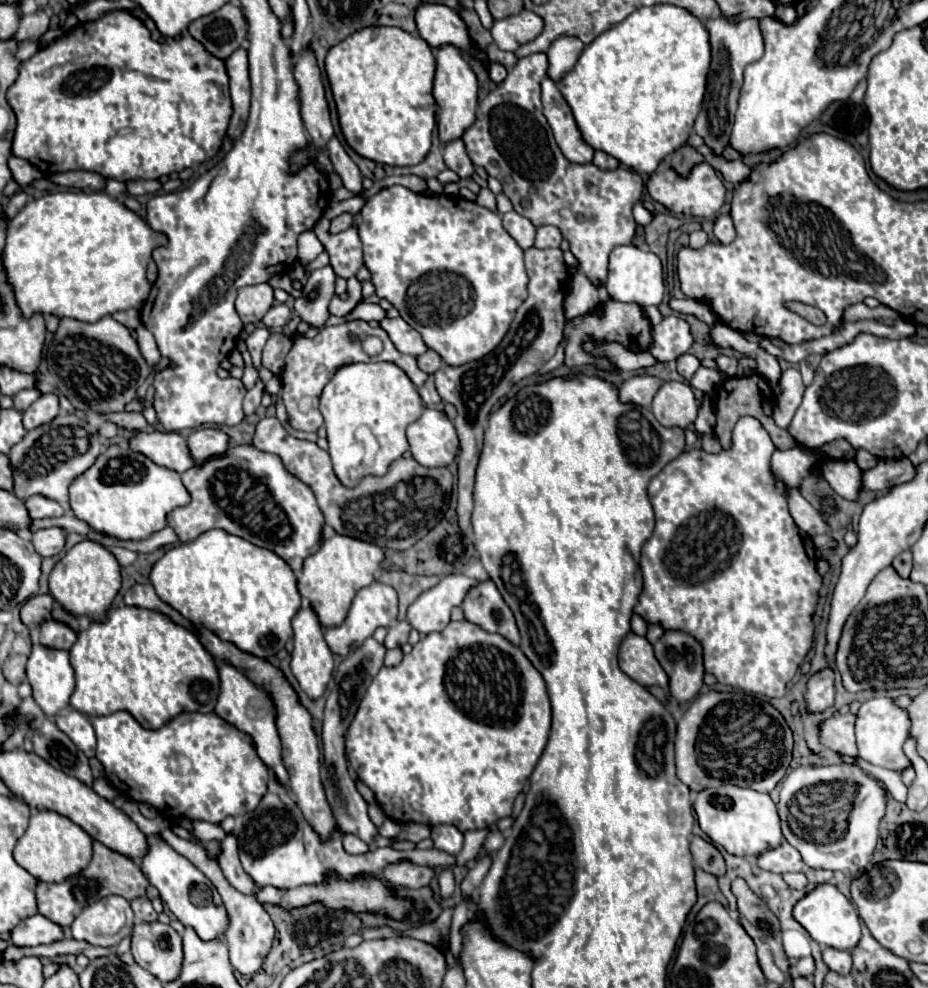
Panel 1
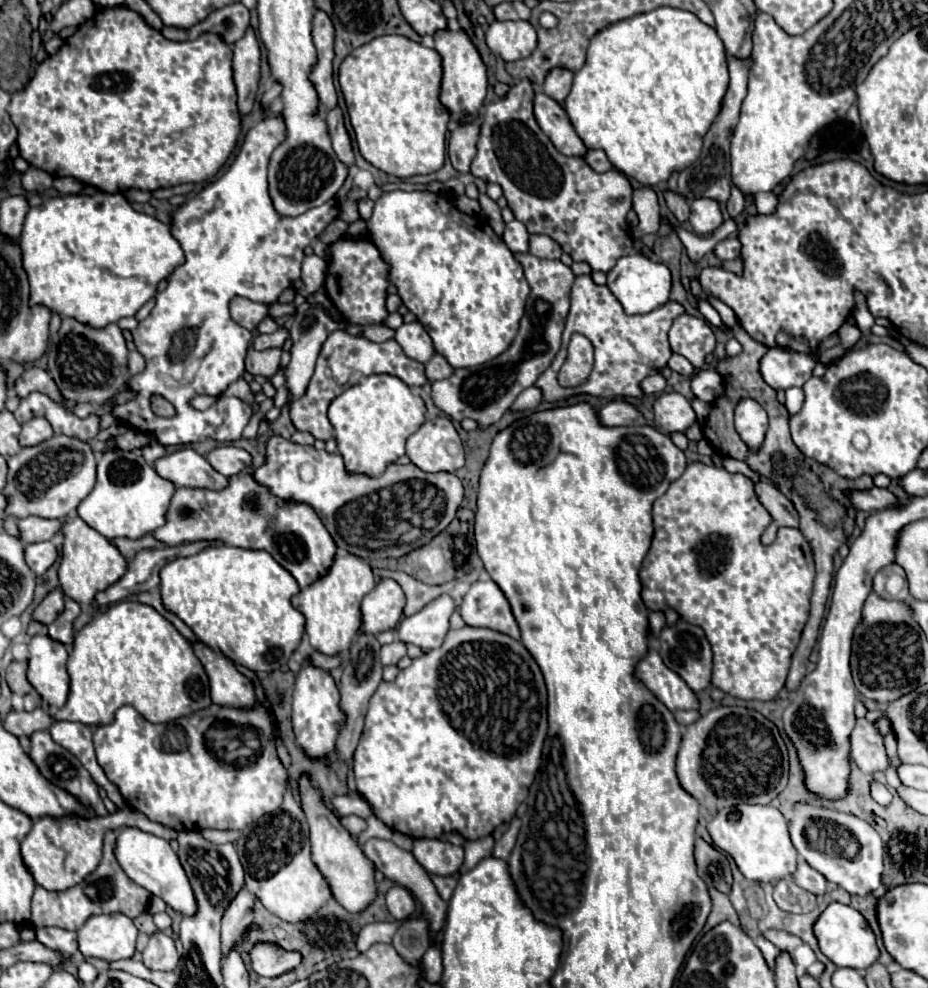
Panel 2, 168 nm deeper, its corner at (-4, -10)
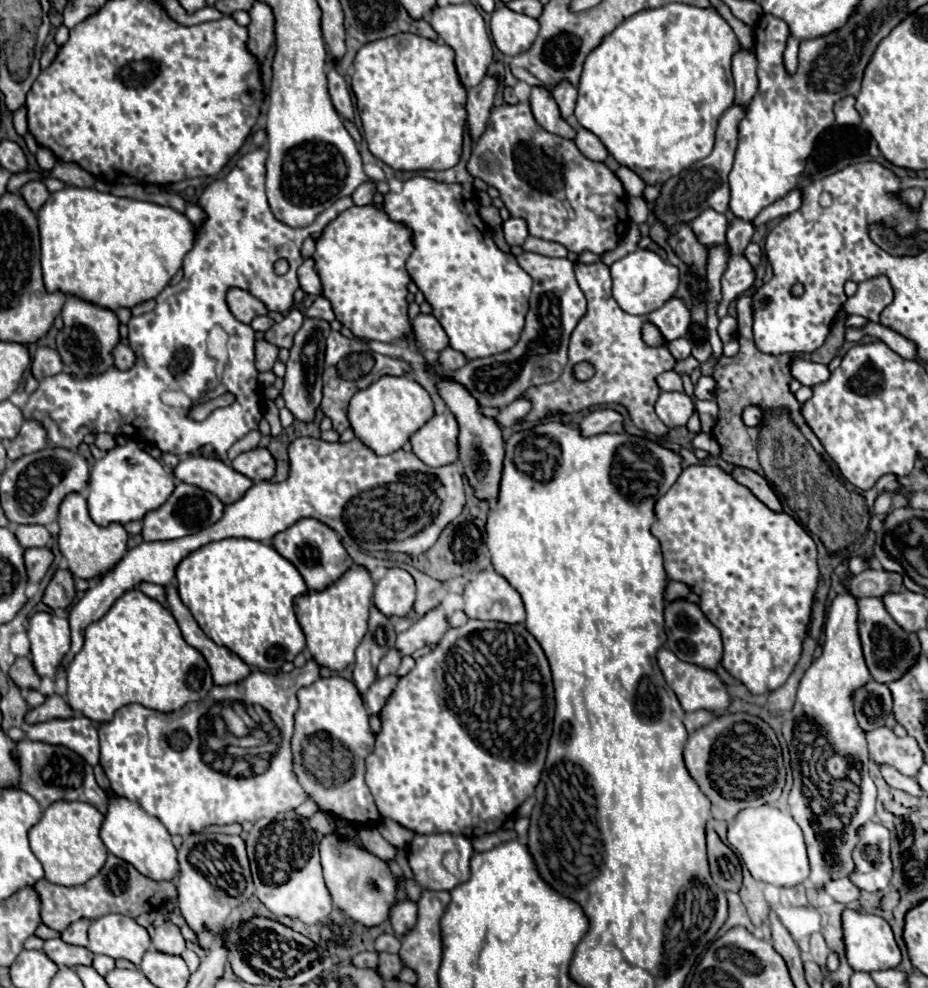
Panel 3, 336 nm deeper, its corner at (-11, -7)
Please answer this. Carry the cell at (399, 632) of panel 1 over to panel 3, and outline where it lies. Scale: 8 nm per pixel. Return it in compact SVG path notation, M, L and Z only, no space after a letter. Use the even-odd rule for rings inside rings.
M392 649L392 651L388 651L388 655L384 655L384 659L380 661L380 665L378 665L378 669L376 669L376 675L382 679L382 677L386 677L386 675L396 673L398 667L400 667L400 655L396 655L396 649Z

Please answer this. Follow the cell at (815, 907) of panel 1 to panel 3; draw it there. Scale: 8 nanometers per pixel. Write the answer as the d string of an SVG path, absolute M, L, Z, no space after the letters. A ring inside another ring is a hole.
M846 909L842 915L842 923L844 923L844 945L846 945L846 957L848 963L854 971L884 971L884 969L896 969L902 961L902 953L900 947L894 939L894 933L890 929L890 925L878 917L878 915L870 915L864 911L852 911Z

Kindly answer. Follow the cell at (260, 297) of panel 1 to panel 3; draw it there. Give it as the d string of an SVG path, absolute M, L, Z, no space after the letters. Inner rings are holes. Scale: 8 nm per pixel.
M230 289L226 293L226 303L228 303L232 315L242 323L250 323L254 317L268 313L264 303L260 303L254 295L250 295L244 289Z

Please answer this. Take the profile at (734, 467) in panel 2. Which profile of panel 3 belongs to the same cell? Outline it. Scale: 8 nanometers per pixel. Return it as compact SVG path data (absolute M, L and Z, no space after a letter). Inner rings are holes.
M696 433L694 439L692 439L692 445L694 445L694 449L704 449L704 451L708 451L712 457L718 457L718 453L720 453L716 441L714 441L712 435L708 435L708 433Z

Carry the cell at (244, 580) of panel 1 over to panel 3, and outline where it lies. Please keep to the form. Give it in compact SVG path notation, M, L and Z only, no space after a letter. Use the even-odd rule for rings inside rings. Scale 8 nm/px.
M252 539L212 541L182 559L180 567L176 569L176 581L184 605L192 611L206 637L210 637L216 645L228 647L246 665L262 671L280 671L286 661L294 661L294 657L304 649L306 639L294 615L294 599L304 595L308 589L298 569L272 545Z

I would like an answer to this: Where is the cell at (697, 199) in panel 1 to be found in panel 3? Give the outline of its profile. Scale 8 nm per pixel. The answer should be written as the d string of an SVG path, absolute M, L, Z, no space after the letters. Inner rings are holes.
M704 211L700 213L700 217L696 217L696 221L692 221L692 231L698 243L704 245L706 249L726 245L726 229L728 229L726 217L716 211Z

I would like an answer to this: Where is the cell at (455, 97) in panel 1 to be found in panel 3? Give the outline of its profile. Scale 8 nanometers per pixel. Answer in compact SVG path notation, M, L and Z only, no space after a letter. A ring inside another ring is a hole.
M470 1L460 3L460 5L446 5L446 7L436 5L428 13L428 21L434 27L434 31L454 49L456 69L458 69L458 75L460 75L464 87L470 89L476 83L480 83L480 79L484 79L484 75L486 75L488 65L492 63L492 43L490 43L484 19L478 13L478 9Z

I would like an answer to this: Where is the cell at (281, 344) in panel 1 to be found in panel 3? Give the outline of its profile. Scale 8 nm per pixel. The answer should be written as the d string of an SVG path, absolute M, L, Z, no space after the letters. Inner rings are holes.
M266 339L256 341L256 369L258 371L272 371L274 361L278 359L278 347L272 347Z

